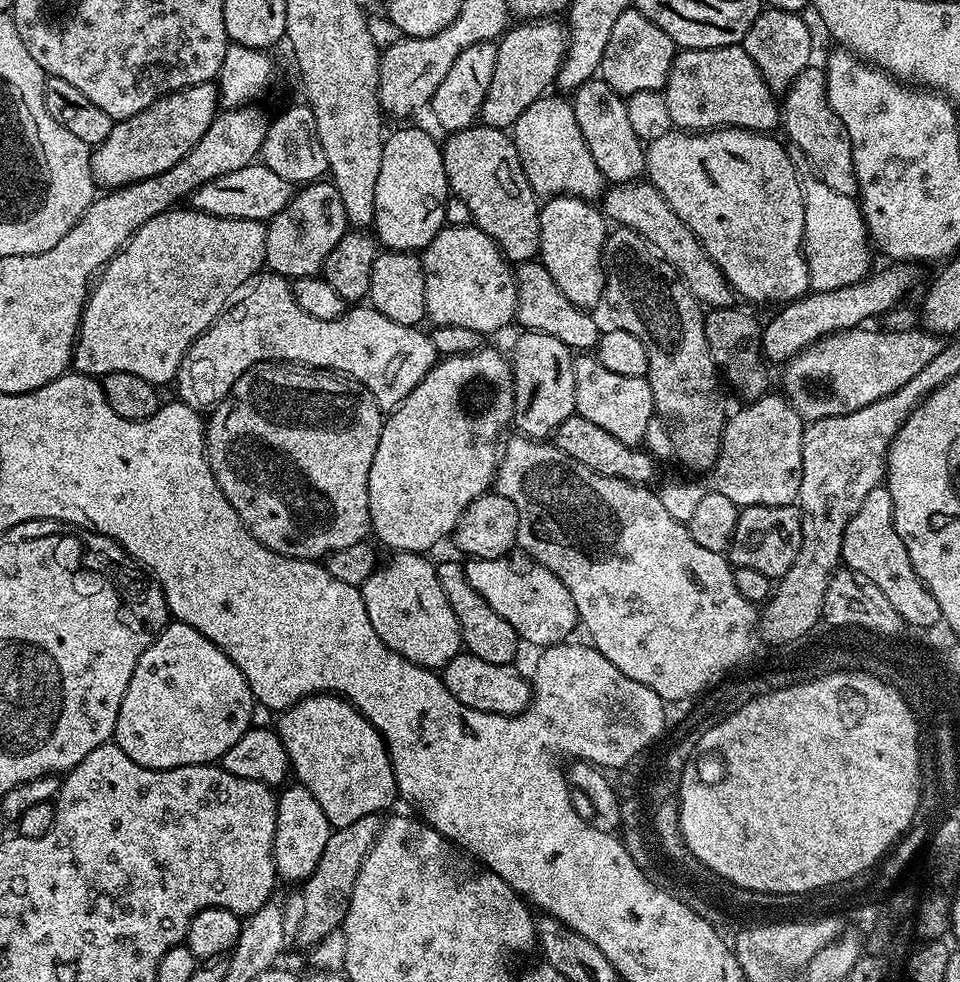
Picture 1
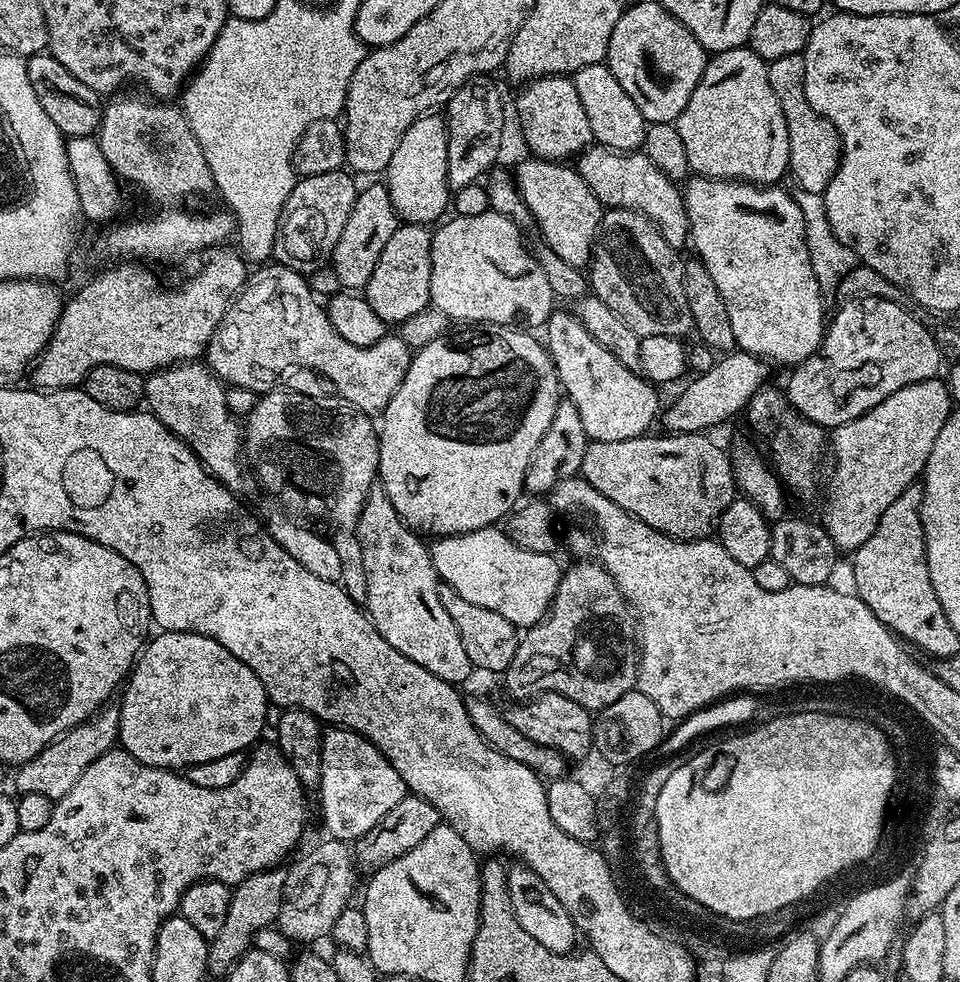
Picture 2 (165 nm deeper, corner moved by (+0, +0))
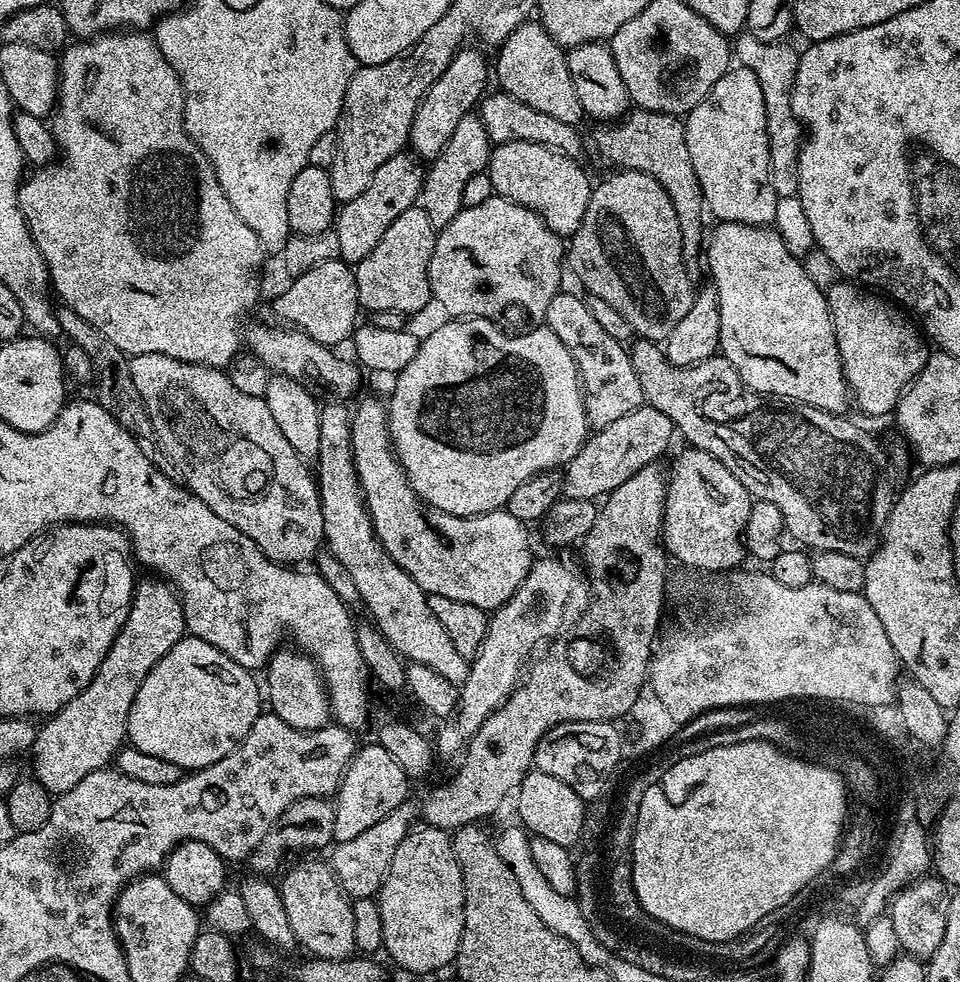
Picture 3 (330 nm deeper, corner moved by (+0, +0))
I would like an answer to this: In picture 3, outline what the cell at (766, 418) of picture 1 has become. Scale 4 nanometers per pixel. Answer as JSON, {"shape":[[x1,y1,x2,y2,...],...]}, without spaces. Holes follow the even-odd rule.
{"shape":[[838,280,826,290,828,309,838,342,839,356,843,362,844,377,854,402,870,416,888,415,895,409,901,394,921,372,928,361,930,348,919,327,899,308,885,297,860,287,855,283]]}

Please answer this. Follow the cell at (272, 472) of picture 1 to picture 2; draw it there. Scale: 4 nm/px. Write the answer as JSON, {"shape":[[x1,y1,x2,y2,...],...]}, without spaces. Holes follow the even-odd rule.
{"shape":[[277,388,271,392,263,393,263,395,261,395,257,400,260,400,260,401,258,401,257,404,253,406,252,413,250,413,248,416,248,424,246,420,246,423,243,425,243,428,242,428,242,452,243,452,243,455,246,457,246,464,247,464,247,456,248,456,248,464,250,467,253,468,254,471,256,471,256,476,258,479,260,479,261,486,264,487,265,490,268,491,270,495,277,496,277,498,280,499,282,503,292,504,293,510,291,509,291,511,293,513,301,512,302,515,309,516,309,518,312,520,324,520,325,526,328,527,328,529,326,529,327,535,331,539,332,545,334,546,334,550,338,550,338,558,340,559,340,579,338,582,340,586,346,590,347,596,352,601,354,601,356,604,359,604,361,606,365,605,368,600,368,595,366,594,367,585,366,585,364,548,360,544,359,536,356,535,356,527,360,525,360,515,362,514,362,506,366,502,368,493,372,491,374,485,377,483,378,473,380,471,380,437,378,435,377,429,374,427,373,417,369,415,369,413,358,411,353,404,347,404,346,401,340,399,340,397,335,394,329,394,326,396,307,396,306,394,302,394,301,392,289,392,288,389,286,388]]}

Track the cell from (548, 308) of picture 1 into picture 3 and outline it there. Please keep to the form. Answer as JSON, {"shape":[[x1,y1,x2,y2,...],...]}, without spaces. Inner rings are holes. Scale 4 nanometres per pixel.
{"shape":[[636,338,631,341,630,355,634,374,638,374,638,382,642,382,647,407,662,410,662,414,666,414,666,418,670,418,673,429,679,435,680,432,684,435,685,441,683,443,685,445,714,454,714,458,718,458,718,462,722,462,722,466,726,466,726,470,730,470,730,474,734,474,734,478,738,478,738,482,742,482,742,486,746,486,746,490,752,497,778,506,778,511,784,519,784,531,789,537,792,535,797,540,793,540,797,545,816,552,837,552,838,554,850,554,861,558,867,558,876,553,880,538,884,535,886,518,892,509,894,488,892,492,892,480,884,473,888,468,888,460,884,457,883,450,876,445,876,440,870,433,863,432,852,420,843,420,845,418,843,415,823,412,821,408,815,408,809,404,785,402,779,398,761,396,759,392,753,392,751,388,744,387,742,378,723,354,711,356,710,359,698,362,689,368,679,368,665,358,664,349,657,341]]}

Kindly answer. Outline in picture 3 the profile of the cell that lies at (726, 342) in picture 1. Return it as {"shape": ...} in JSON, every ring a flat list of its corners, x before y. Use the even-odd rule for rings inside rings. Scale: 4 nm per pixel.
{"shape":[[632,110,623,118,615,122,604,122,593,134,592,140,596,148,612,164,620,164,621,169,634,172,644,172,647,176,653,176,666,190,670,202,674,202,674,214,678,214,678,226,682,234,682,262,686,266,686,274,693,281,699,281,700,275,706,272,706,228,704,232,704,216,706,217,706,205,702,186,698,182,698,174,694,174,694,162,690,162,690,150,686,150,686,130,681,117,671,116,665,112,646,112]]}

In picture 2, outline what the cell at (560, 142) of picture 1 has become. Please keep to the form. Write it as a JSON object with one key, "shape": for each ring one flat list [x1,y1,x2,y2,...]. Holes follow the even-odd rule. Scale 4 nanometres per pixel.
{"shape":[[539,76,521,92,524,93,516,100,516,116,533,157,564,162,569,159,567,156,575,157,593,143,590,121,586,119,586,110,582,110,582,101,571,78]]}

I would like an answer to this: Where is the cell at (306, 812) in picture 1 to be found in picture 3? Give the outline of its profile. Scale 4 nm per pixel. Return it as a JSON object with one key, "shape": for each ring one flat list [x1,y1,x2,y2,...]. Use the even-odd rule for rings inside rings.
{"shape":[[284,646,272,653,267,665,268,688,266,684,266,700,270,703,270,710,286,726,294,726,294,730,313,732,324,728,330,723,330,709,328,707,328,690,324,687,324,677,320,668,311,656,291,647]]}

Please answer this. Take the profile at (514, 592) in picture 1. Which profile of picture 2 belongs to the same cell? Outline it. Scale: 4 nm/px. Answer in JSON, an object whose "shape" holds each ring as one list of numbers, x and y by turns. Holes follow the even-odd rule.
{"shape":[[500,526,433,539,430,551,434,570,447,587,474,606,502,614,520,630,531,628,546,615,562,575,562,564,555,555,522,550]]}

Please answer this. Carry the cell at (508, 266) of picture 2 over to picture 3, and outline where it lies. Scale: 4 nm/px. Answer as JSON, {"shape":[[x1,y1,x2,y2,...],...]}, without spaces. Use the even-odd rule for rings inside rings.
{"shape":[[492,195,486,198,486,202,481,202,478,206,463,207,460,213,454,218,454,222,450,222,444,228,439,229,436,233,436,241,434,242,434,250,430,258,430,266,428,267,428,277,430,278,430,290,432,291,432,300,440,303,442,307,448,311,447,315,452,318,467,318,469,316,483,316,485,318,495,317,495,312,503,310,507,304,517,304,522,311,528,316,533,316,533,321,543,321,546,314,546,306,550,306,550,298,554,298,556,293,561,291,560,275,566,272,566,248,562,243,561,237,550,230,550,226,546,226,546,222,542,222,542,218,534,210,530,210,521,204,510,202,504,196]]}

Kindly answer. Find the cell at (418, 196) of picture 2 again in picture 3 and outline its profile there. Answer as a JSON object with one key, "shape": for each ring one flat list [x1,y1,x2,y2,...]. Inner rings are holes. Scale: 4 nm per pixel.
{"shape":[[465,46,454,54,450,66,442,70,442,78,434,82,426,90,426,94,420,99,418,110,412,119,408,144,411,151,415,153,421,161,431,162,434,157,450,142,458,122,469,115,479,105,485,95,488,80,490,84,490,60,479,52,479,47]]}

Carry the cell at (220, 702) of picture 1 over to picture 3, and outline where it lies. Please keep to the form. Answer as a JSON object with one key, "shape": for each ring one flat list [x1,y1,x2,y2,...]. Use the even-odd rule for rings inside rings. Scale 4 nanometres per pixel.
{"shape":[[191,634,185,636,172,647,171,650,161,658,154,666,154,670,150,670,150,674,146,674,146,678,142,678,142,686,138,686,138,694,134,698,134,706,130,706,130,714,128,715,128,734,127,743,131,747,142,750,142,754,150,754,154,758,162,758,166,762,174,762,174,766,178,766,181,770,195,770,205,768,214,762,218,762,222,758,226,758,226,754,230,754,230,750,234,750,246,738,246,734,250,734,250,730,254,726,254,722,258,719,262,711,262,688,256,685,256,680,249,669,238,666,238,662,234,662,226,654,222,654,222,650,218,650,214,646,210,646,210,642,206,642,202,638]]}

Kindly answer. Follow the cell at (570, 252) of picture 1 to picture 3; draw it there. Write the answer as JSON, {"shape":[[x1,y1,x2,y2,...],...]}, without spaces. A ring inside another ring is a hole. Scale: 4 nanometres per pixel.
{"shape":[[506,142,493,147,486,171,495,195,504,196,510,202,534,210,540,215,542,222,546,222,546,226,550,226,550,230,557,236,571,238,582,226,594,187,593,181,588,181,587,174,576,163,573,157,563,156,534,142]]}

